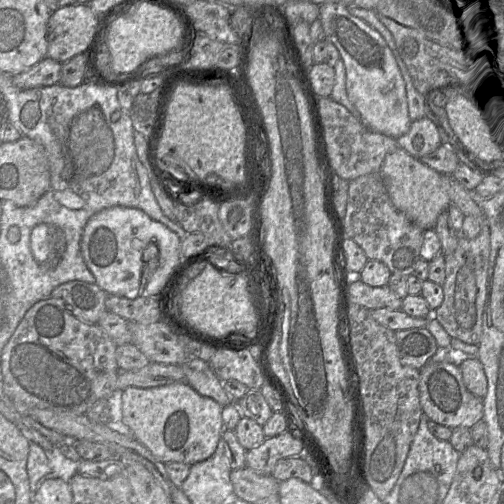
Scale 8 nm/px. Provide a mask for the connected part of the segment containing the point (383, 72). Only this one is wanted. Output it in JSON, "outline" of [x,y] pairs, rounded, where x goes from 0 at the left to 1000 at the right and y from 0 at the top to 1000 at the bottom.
{"outline":[[[679,6],[633,10],[633,38],[647,77],[675,103],[687,135],[690,194],[732,256],[784,276],[806,266],[817,238],[810,224],[806,169],[784,113],[758,69],[720,38],[698,30]]]}

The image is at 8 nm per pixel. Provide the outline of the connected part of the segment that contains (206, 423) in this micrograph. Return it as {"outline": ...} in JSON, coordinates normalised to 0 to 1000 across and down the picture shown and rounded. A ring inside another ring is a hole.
{"outline":[[[373,760],[302,770],[254,768],[242,778],[244,841],[323,919],[383,923],[421,905],[444,855],[440,812],[431,796],[397,784]]]}

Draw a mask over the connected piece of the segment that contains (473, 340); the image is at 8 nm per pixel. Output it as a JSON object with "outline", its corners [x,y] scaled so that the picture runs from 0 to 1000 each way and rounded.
{"outline":[[[966,440],[946,470],[913,470],[907,492],[883,506],[883,560],[877,565],[881,591],[877,603],[859,617],[883,657],[897,669],[927,683],[950,685],[956,669],[958,621],[968,579],[968,534],[972,508],[972,450]]]}

